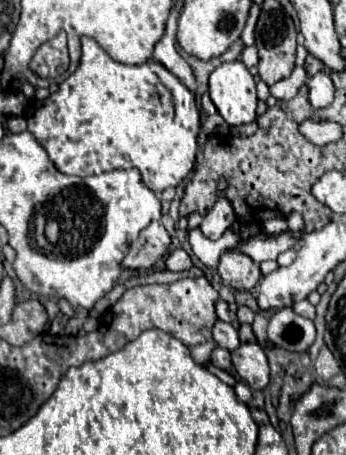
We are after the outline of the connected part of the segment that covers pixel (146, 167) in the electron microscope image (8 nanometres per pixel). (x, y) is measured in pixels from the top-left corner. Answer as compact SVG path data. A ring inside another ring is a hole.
M82 36L82 58L74 74L70 74L54 94L42 102L32 102L26 118L38 144L46 148L50 162L62 174L90 176L106 170L138 168L144 184L152 192L178 186L194 168L196 134L201 126L201 113L190 90L162 64L148 60L138 66L114 62L96 40Z

